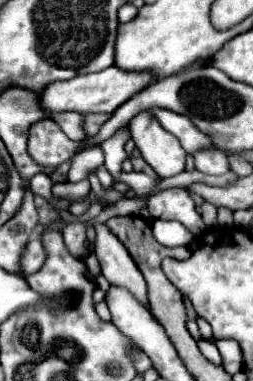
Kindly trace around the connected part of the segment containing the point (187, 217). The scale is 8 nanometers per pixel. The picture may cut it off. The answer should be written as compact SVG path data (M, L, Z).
M167 188L153 194L147 202L147 210L151 218L181 222L193 236L199 236L205 231L205 224L197 214L195 202L185 188Z

